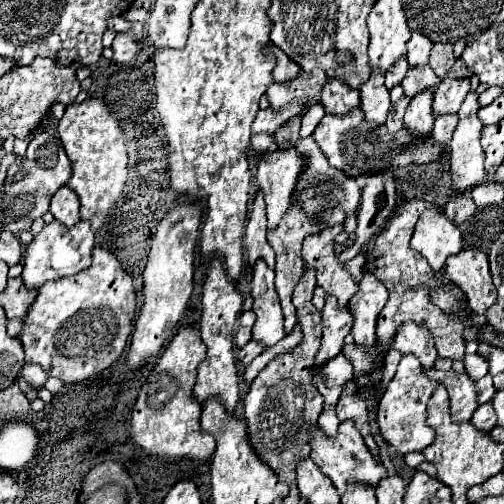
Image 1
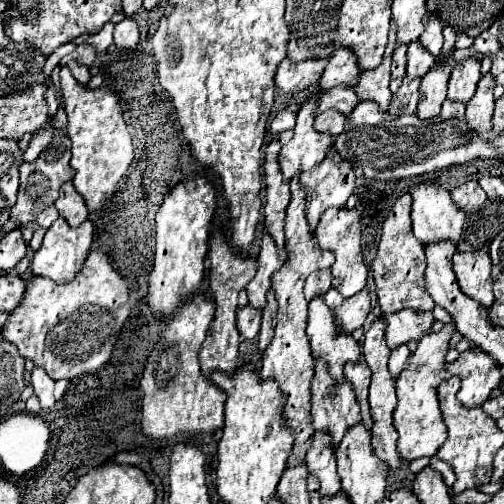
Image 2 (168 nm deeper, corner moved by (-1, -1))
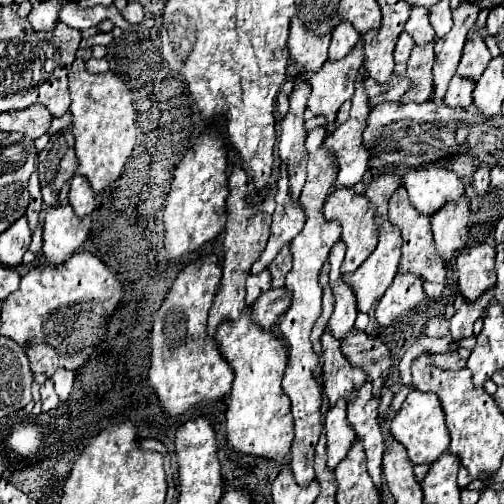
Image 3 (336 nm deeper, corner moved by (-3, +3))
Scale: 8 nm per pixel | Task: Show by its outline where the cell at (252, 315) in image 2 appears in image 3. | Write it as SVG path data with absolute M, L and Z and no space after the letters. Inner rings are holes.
M287 286L267 290L251 304L253 320L261 328L271 328L289 306L291 306L291 292L287 290Z

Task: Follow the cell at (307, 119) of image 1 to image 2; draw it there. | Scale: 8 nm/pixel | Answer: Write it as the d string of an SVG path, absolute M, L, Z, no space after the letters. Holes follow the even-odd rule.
M327 110L323 114L317 114L315 116L315 130L317 132L327 132L327 134L339 134L343 130L343 122L345 122L345 116L337 110Z

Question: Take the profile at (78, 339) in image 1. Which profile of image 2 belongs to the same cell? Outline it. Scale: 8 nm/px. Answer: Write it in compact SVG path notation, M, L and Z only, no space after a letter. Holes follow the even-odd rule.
M89 252L81 272L69 284L55 284L45 278L31 278L25 292L25 300L9 314L7 324L3 326L3 338L19 348L19 354L31 360L35 366L41 366L53 380L71 380L75 376L95 372L103 368L113 354L113 348L119 340L121 328L129 318L129 288L119 272L111 266L109 258L101 252Z

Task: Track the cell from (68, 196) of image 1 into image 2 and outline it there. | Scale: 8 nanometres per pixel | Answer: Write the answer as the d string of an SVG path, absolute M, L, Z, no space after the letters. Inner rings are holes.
M65 182L65 184L61 186L61 194L59 194L59 198L55 200L55 208L59 210L59 216L65 218L67 224L73 226L73 228L79 226L81 222L85 222L87 216L89 216L87 208L85 208L85 204L83 204L81 194L77 194L77 190L73 188L71 182Z

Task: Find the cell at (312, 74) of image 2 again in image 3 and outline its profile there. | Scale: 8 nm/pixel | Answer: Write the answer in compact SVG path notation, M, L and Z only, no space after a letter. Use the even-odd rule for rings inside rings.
M293 16L291 18L291 34L289 34L289 52L295 64L305 72L313 74L317 72L323 62L327 60L327 48L329 48L331 36L317 36L313 32L307 32L303 22Z

